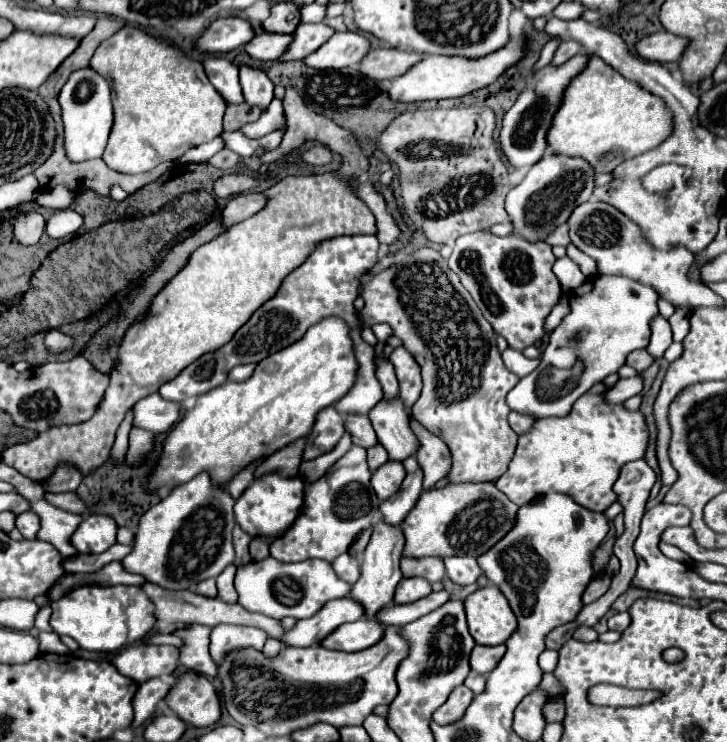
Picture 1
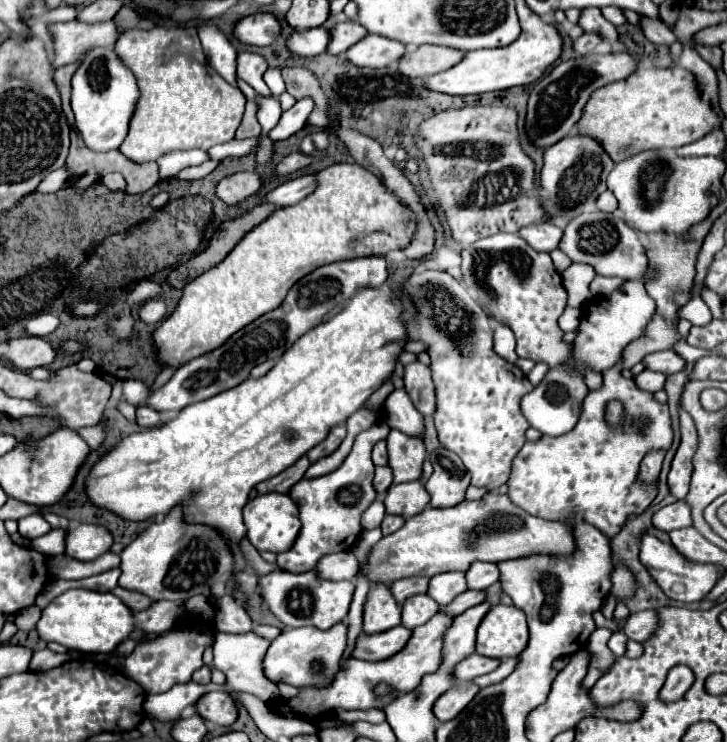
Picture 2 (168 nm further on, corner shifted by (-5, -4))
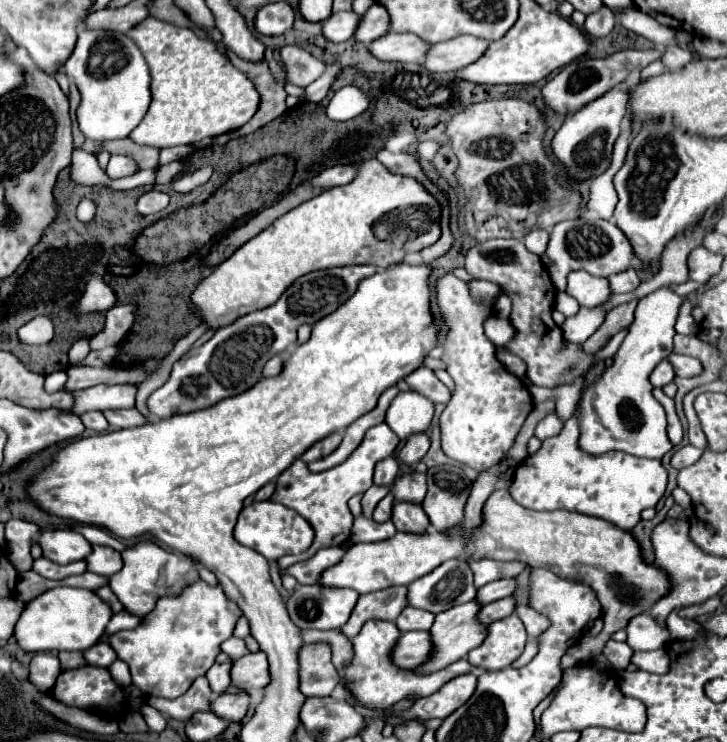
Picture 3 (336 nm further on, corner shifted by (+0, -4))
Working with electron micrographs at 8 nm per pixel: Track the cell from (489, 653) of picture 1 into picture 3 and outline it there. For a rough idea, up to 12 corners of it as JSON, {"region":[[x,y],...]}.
{"region":[[368,619],[344,669],[360,703],[380,711],[428,697],[472,671],[466,659],[432,675],[396,669],[396,623]]}

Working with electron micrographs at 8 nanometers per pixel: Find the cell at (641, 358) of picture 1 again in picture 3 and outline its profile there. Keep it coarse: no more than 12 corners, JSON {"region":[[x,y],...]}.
{"region":[[672,353],[668,361],[678,377],[702,371],[694,357]]}

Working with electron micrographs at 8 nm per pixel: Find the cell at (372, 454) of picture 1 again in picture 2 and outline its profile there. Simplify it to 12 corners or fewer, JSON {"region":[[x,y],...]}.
{"region":[[377,467],[373,487],[377,499],[385,497],[385,491],[393,483],[389,467]]}

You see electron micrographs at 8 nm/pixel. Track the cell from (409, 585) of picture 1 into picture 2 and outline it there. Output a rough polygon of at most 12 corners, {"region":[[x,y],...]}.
{"region":[[413,595],[401,607],[403,627],[427,623],[439,605]]}

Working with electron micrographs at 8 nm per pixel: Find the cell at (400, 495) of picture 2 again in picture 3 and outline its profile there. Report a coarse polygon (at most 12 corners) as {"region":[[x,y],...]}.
{"region":[[394,501],[398,531],[424,533],[430,525],[420,505]]}

